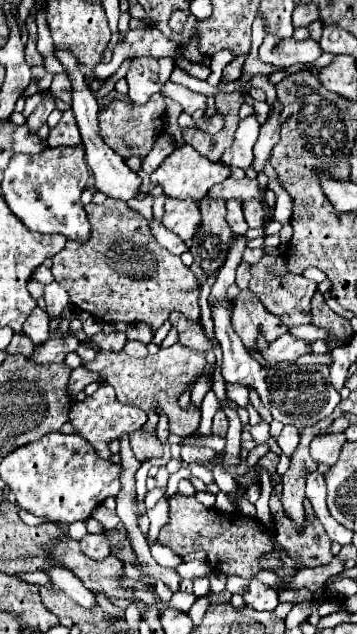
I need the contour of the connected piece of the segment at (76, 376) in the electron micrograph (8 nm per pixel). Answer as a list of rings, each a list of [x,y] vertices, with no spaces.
[[[77,368],[77,370],[73,370],[71,376],[69,376],[67,392],[69,392],[69,396],[71,396],[72,399],[75,399],[77,394],[79,394],[87,384],[97,382],[97,380],[99,380],[97,372],[89,372],[89,370],[85,370],[85,368]]]

